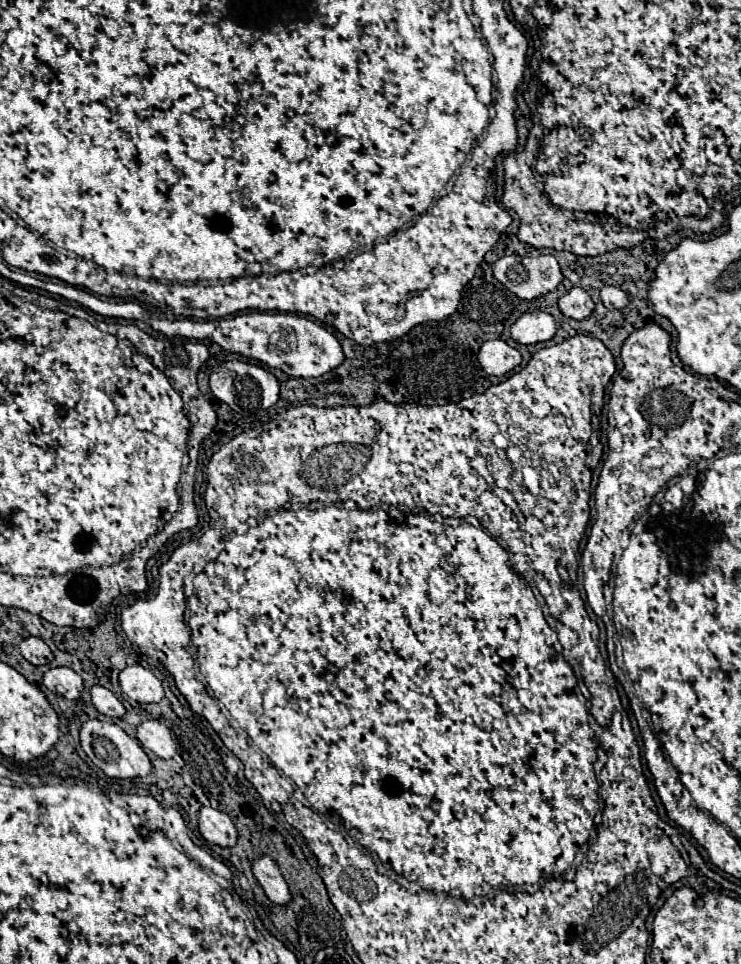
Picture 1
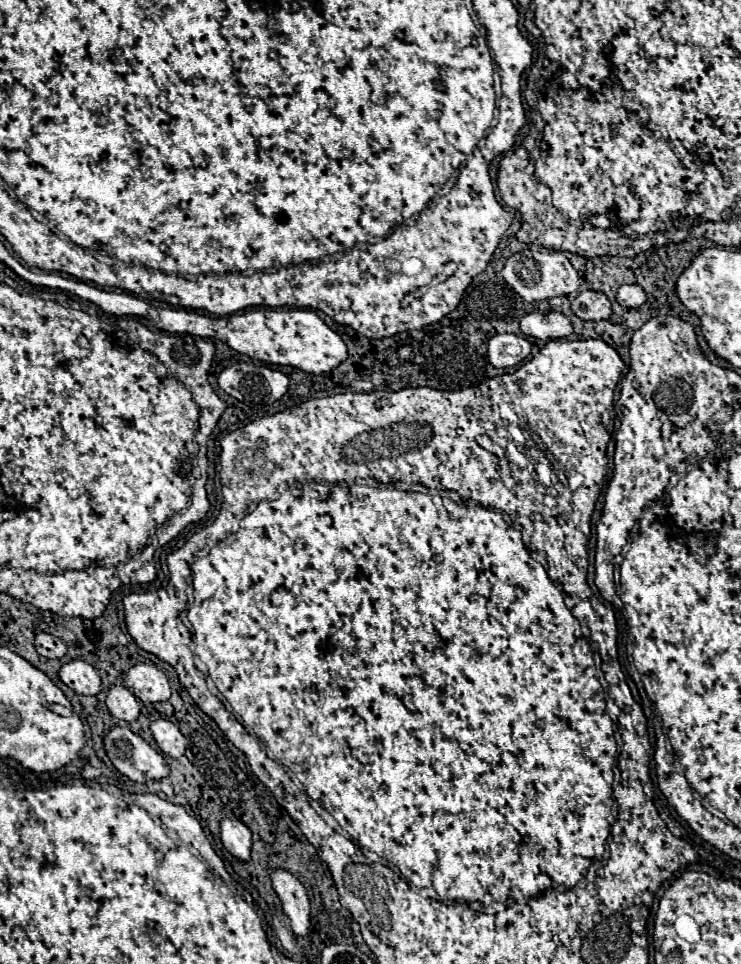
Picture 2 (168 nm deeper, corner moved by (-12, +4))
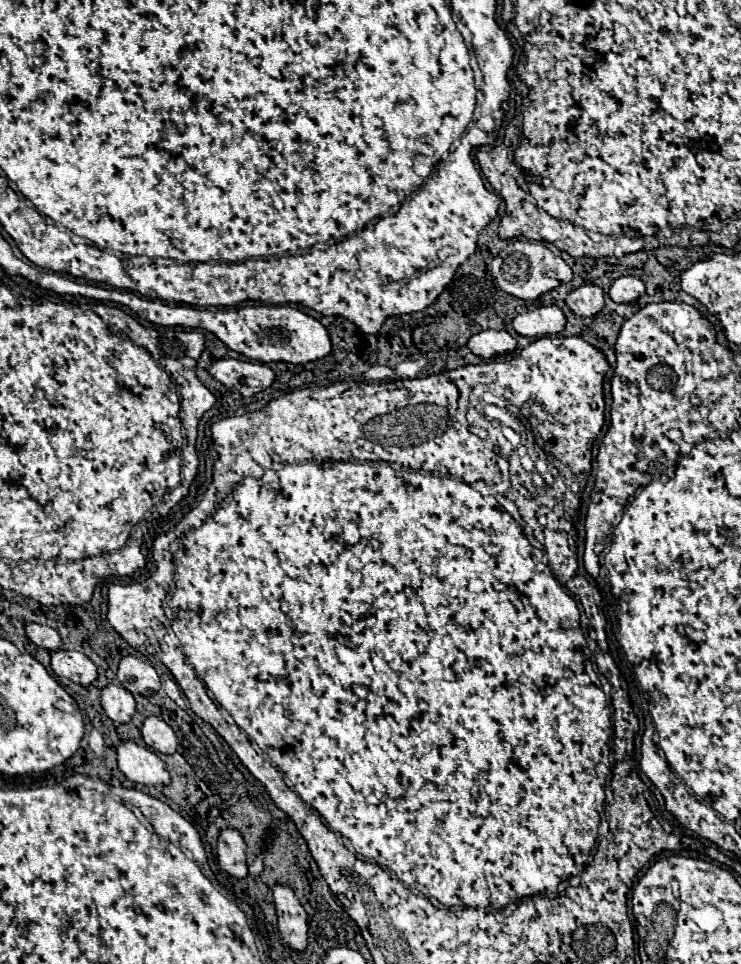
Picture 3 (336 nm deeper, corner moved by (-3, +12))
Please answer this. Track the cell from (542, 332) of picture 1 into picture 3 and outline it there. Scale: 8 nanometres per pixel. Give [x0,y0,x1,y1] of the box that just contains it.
[513,306,565,336]

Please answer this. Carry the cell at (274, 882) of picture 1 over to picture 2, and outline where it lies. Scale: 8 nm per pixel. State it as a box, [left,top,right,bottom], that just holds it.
[272,870,310,938]

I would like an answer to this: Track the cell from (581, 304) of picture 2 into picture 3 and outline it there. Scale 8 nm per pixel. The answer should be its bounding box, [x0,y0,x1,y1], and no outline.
[565,284,603,316]

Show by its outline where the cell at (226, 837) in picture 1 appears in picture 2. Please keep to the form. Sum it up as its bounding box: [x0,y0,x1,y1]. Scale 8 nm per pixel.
[222,818,252,862]

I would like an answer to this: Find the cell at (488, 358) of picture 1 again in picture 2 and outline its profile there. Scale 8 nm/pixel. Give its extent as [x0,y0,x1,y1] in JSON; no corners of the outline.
[488,334,530,368]

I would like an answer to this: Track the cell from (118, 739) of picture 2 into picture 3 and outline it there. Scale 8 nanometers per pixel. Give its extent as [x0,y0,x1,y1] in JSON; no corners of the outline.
[117,740,169,786]

